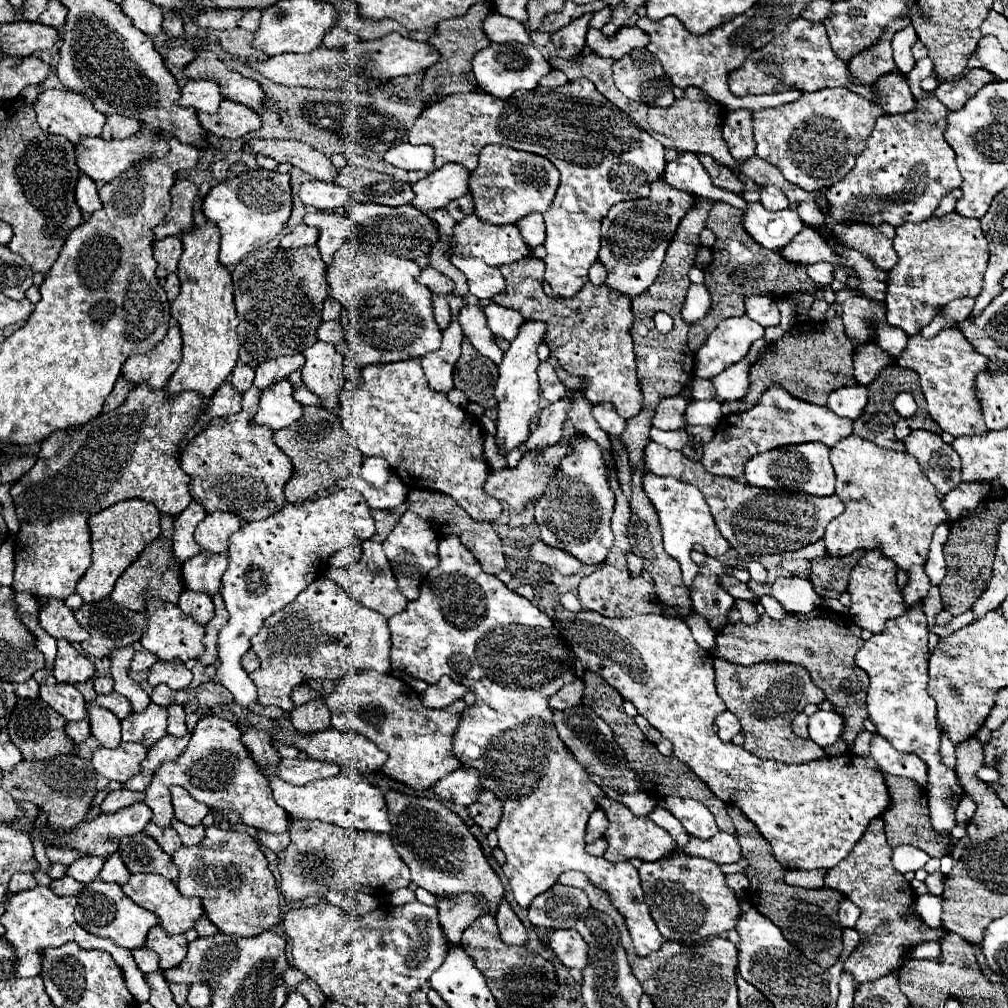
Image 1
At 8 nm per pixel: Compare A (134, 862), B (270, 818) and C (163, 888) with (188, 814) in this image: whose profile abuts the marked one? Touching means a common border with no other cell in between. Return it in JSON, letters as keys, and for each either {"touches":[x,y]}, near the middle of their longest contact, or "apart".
{"A":"apart","B":{"touches":[190,794]},"C":"apart"}

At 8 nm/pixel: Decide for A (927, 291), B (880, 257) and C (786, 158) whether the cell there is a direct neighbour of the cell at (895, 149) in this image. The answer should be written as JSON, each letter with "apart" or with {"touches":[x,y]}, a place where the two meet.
{"A":{"touches":[913,222]},"B":{"touches":[856,222]},"C":{"touches":[856,157]}}

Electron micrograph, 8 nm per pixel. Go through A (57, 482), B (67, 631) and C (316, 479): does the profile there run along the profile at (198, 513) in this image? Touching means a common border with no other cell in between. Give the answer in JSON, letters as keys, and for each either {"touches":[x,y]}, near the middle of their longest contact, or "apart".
{"A":{"touches":[184,509]},"B":"apart","C":"apart"}

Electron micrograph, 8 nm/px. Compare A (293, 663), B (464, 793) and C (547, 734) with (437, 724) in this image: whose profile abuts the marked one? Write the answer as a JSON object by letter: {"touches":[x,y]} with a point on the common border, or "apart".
{"A":{"touches":[362,668]},"B":{"touches":[444,775]},"C":{"touches":[452,737]}}

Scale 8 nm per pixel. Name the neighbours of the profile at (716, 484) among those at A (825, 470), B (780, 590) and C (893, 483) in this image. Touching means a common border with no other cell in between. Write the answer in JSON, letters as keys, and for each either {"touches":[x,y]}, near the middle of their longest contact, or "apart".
{"A":{"touches":[790,490]},"B":"apart","C":{"touches":[837,516]}}

